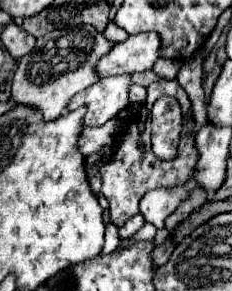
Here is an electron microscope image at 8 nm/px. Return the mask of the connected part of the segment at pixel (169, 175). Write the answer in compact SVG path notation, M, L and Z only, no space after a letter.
M157 79L147 87L147 99L145 99L145 109L147 105L153 105L155 99L159 99L161 95L171 95L179 101L181 111L183 111L183 131L181 131L181 143L177 147L177 159L157 159L157 155L153 155L151 151L151 131L149 131L149 121L139 129L135 123L127 123L125 127L121 127L119 135L117 135L117 149L111 157L107 157L105 161L101 161L99 171L101 171L101 193L107 197L109 201L109 213L111 213L111 223L121 227L125 225L127 219L131 219L133 215L139 213L139 201L141 197L151 191L151 189L171 189L171 187L179 187L181 183L185 183L193 171L195 171L195 163L197 163L197 149L195 149L195 137L191 135L193 129L193 119L191 119L191 103L187 93L183 91L183 87L173 79Z

